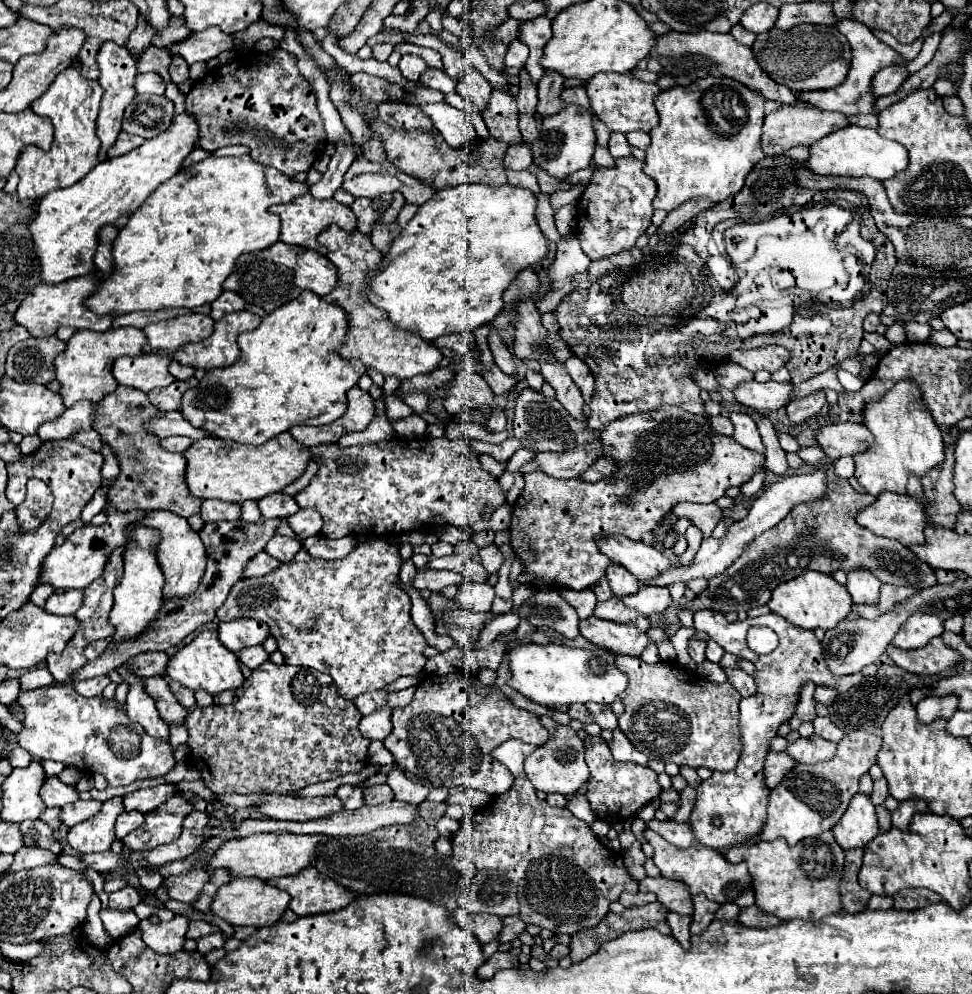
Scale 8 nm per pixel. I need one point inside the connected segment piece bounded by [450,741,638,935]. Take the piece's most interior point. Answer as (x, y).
(566, 878)

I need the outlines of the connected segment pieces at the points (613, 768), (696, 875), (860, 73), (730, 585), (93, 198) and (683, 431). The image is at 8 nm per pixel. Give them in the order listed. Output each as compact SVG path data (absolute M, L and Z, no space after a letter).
M600 735L586 737L584 745L586 745L586 763L590 769L586 799L590 801L590 807L594 809L598 819L606 823L624 823L624 819L634 817L644 805L648 805L652 799L660 795L662 787L658 785L658 777L652 769L640 767L636 763L614 761L606 741Z
M646 829L644 831L644 839L654 847L654 863L660 869L662 877L668 879L676 879L688 885L692 895L704 893L708 899L716 901L716 903L736 903L738 907L750 907L756 901L754 895L754 887L752 887L752 877L748 873L748 867L744 863L732 865L726 861L724 855L720 855L716 849L712 847L704 847L704 845L696 845L690 849L678 849L672 847L666 839L662 839L658 833Z
M838 19L836 29L842 31L842 35L850 37L850 45L852 45L852 63L850 63L850 71L848 77L844 79L844 83L840 83L838 87L826 89L826 91L812 91L812 93L800 93L800 99L824 109L824 111L840 111L844 115L860 115L860 113L876 113L876 95L872 95L872 79L874 73L892 65L892 63L902 63L904 59L886 43L882 43L880 39L874 37L874 33L854 21L854 19Z
M828 475L828 491L824 499L814 503L802 503L792 509L776 527L758 535L752 543L748 543L742 555L720 575L708 579L708 587L698 593L694 599L682 597L678 603L672 603L664 613L664 625L678 623L678 611L688 609L692 613L708 609L716 613L738 613L750 611L750 607L766 605L770 593L782 581L790 581L808 569L820 573L866 569L874 573L882 583L892 585L914 585L914 587L932 587L936 585L934 569L928 567L922 559L916 559L908 547L888 537L878 537L872 531L860 527L856 523L856 515L876 501L868 493L856 493L846 479L838 479Z
M184 111L172 119L172 125L158 137L144 141L130 153L98 163L80 183L50 191L38 203L38 215L30 223L34 251L42 261L40 277L46 283L60 283L72 277L88 275L94 267L94 253L98 247L98 231L104 225L114 225L122 215L130 217L148 195L166 179L174 177L182 161L198 143L198 121Z
M664 405L656 411L644 411L626 415L624 419L606 423L600 431L600 443L604 455L616 463L614 475L596 483L576 479L552 479L542 471L524 475L526 487L518 497L512 523L510 523L510 545L522 563L522 571L532 579L534 589L560 589L568 587L582 591L596 585L610 567L610 559L598 549L598 539L608 535L624 535L632 541L642 541L644 533L650 533L662 525L662 519L680 501L692 503L714 503L726 489L740 487L752 479L752 475L764 469L764 453L746 449L734 437L720 435L712 429L706 415L688 413L676 405Z

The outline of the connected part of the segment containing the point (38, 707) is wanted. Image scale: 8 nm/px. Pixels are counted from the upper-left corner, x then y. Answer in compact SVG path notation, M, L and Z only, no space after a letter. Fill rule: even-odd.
M50 685L32 691L22 691L18 699L24 709L24 731L18 733L18 745L30 751L38 759L62 761L64 765L72 765L80 771L100 773L108 779L110 787L130 785L142 779L166 777L174 765L174 751L168 741L152 739L144 727L128 721L126 711L118 709L114 701L106 701L104 697L82 697L68 685ZM118 725L130 725L140 735L140 753L134 759L122 759L110 749L110 733Z

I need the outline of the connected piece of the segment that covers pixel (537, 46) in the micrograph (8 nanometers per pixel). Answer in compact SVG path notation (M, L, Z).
M536 17L532 21L522 23L522 27L520 27L518 39L522 43L526 43L530 49L530 57L526 61L526 71L532 79L532 83L538 83L545 73L542 67L534 67L534 65L540 65L544 45L550 41L550 37L552 37L552 27L550 27L548 17Z

